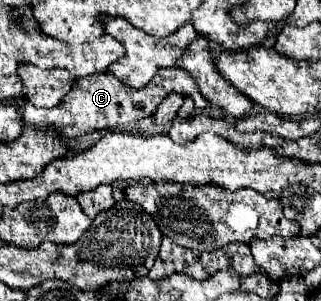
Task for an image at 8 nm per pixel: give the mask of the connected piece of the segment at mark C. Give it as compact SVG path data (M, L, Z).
M173 66L173 68L163 68L161 72L157 72L157 76L141 90L125 88L125 84L121 84L115 76L101 74L101 76L89 76L85 80L77 80L73 84L73 90L55 108L43 110L43 108L35 108L31 102L27 102L19 110L21 110L23 124L29 126L29 128L47 128L47 130L55 130L57 134L63 134L63 136L69 136L69 138L77 138L77 136L83 136L87 132L115 128L115 126L121 126L125 122L149 116L149 114L155 112L155 108L171 92L177 92L181 96L193 98L195 106L201 108L201 110L209 108L209 102L205 102L205 98L199 94L199 88L193 82L193 78L183 68Z

